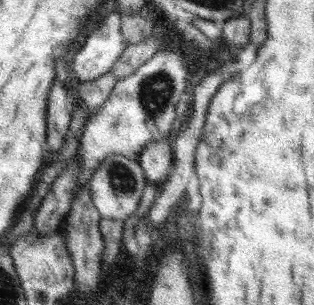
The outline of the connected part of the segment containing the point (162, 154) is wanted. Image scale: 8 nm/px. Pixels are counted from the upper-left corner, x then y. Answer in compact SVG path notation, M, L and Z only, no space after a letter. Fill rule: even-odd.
M165 139L149 143L141 151L138 159L145 177L153 187L155 185L163 186L174 169L174 156L169 148L168 141Z

